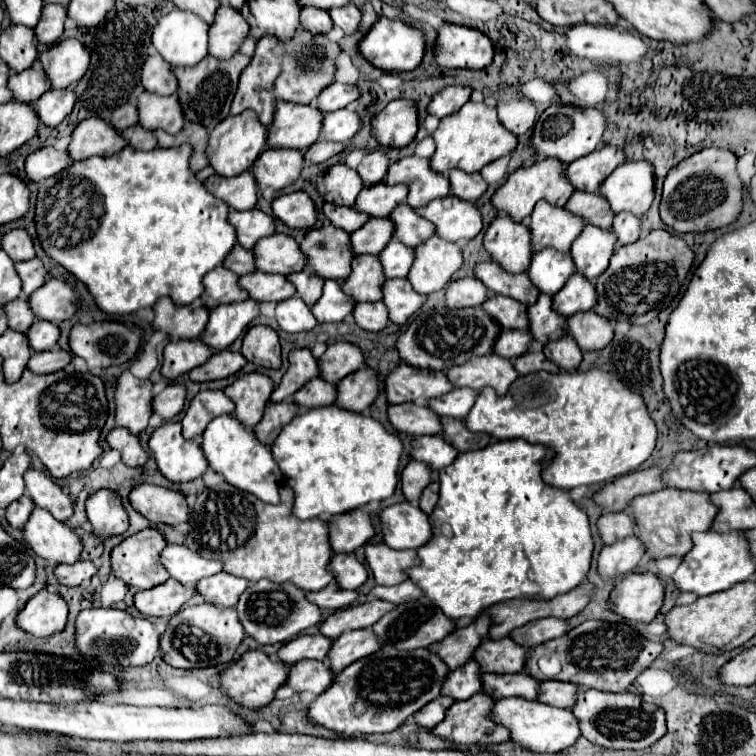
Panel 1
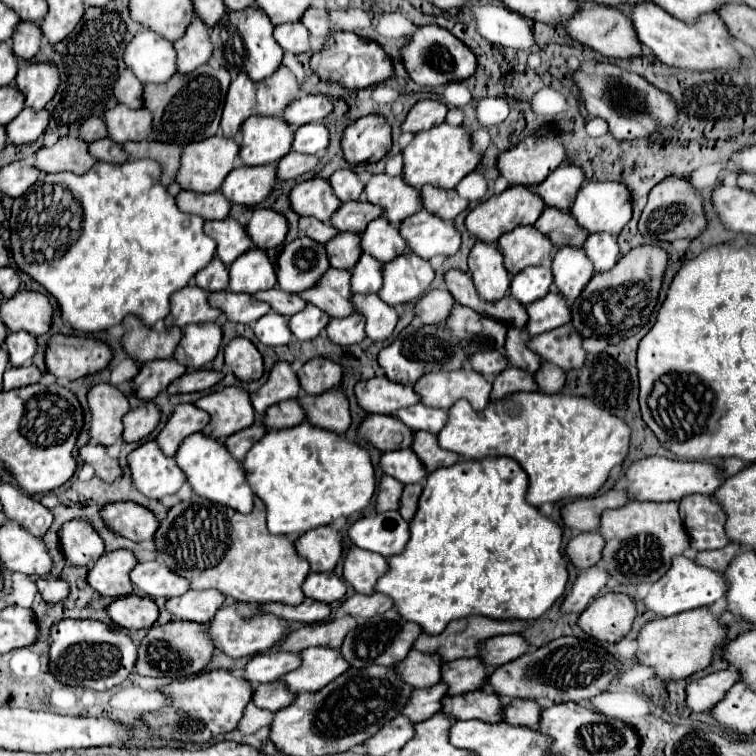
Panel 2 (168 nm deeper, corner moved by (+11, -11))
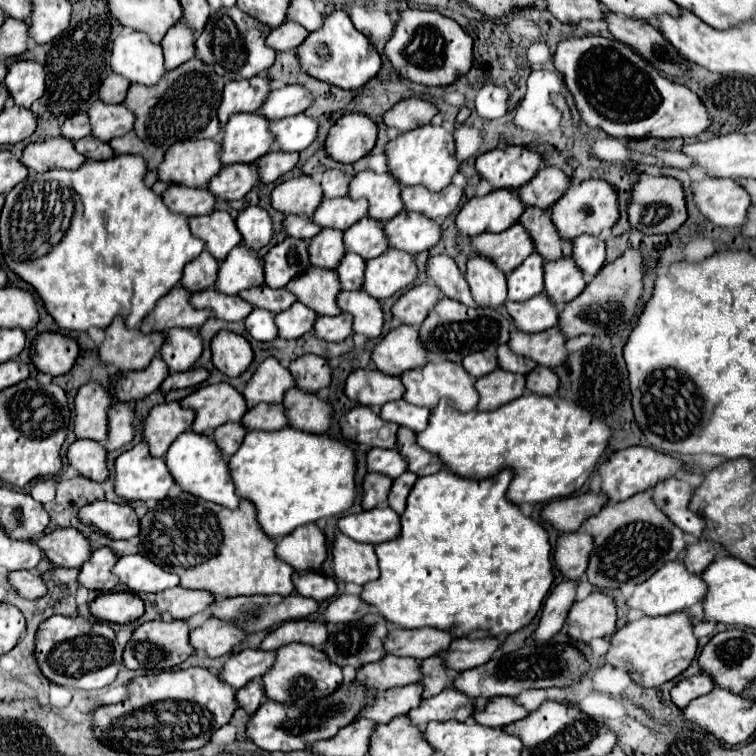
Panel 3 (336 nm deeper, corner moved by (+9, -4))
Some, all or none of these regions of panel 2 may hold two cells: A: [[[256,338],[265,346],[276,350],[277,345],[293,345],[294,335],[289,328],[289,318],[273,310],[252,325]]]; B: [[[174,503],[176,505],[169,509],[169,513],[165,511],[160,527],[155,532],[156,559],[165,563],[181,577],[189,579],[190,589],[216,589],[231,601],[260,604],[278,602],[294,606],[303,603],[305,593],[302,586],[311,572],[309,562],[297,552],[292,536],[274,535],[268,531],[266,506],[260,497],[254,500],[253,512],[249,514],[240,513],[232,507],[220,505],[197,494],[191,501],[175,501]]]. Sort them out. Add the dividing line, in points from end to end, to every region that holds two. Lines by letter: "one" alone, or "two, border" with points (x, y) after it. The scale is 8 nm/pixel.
A: one
B: one

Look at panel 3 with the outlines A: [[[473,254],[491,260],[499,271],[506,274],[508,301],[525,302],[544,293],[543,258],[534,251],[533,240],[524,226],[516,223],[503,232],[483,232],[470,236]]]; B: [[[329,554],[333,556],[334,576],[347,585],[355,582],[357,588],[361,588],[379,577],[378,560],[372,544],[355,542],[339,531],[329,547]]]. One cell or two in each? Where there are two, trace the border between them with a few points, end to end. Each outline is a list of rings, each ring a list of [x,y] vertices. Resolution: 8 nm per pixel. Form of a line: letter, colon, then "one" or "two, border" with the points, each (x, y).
A: two, border (534, 251), (520, 263), (506, 275)
B: one

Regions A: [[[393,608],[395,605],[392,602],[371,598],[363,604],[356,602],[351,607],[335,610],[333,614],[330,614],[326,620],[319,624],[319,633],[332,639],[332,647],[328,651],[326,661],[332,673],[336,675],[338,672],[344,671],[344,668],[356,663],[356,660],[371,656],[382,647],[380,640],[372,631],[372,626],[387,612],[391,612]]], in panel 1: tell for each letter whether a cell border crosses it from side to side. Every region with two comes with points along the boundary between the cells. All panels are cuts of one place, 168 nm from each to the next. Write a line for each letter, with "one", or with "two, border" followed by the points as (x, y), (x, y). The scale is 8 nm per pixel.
A: two, border (371, 629), (364, 627), (343, 631), (332, 639)

